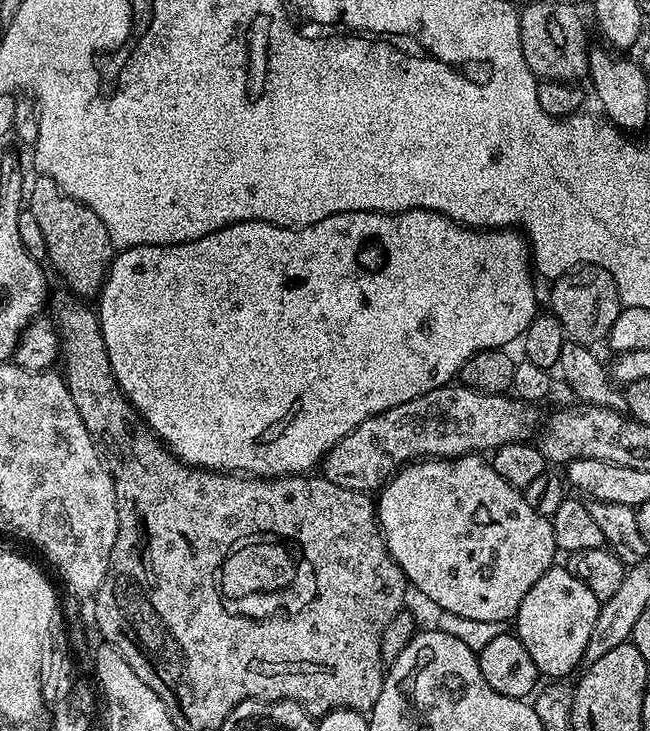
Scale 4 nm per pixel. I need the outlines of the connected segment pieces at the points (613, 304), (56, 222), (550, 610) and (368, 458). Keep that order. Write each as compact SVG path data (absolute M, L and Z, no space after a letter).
M585 264L573 267L564 276L551 281L552 308L551 315L557 316L564 327L564 335L573 344L587 344L607 341L610 326L614 326L614 318L618 318L621 310L618 286L614 286L614 278L605 268L597 264Z
M37 175L35 179L26 196L26 208L38 218L42 238L46 238L47 263L52 263L64 275L67 291L81 298L95 297L104 286L104 277L114 255L102 218L73 196L66 195L50 177Z
M553 566L546 574L542 574L542 578L538 578L538 582L534 582L534 586L530 586L530 594L526 594L526 598L522 598L522 606L518 606L514 635L522 642L522 646L526 646L530 658L534 658L534 666L541 677L568 678L564 676L570 675L576 667L581 667L586 642L590 642L590 634L594 631L594 622L600 613L601 603L564 566Z
M459 382L445 384L444 387L430 390L410 402L402 402L402 406L394 406L382 414L366 418L366 422L362 422L350 434L346 434L342 442L338 442L324 455L322 475L324 479L338 486L372 494L383 488L405 464L429 458L491 454L507 444L531 441L538 428L536 408L535 403L517 400L508 394L492 396L489 392L475 392Z

